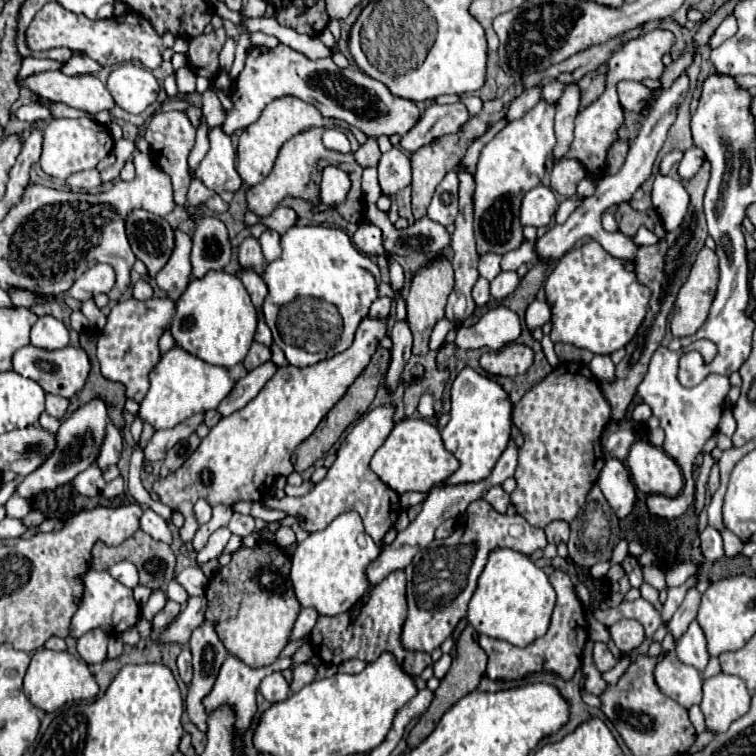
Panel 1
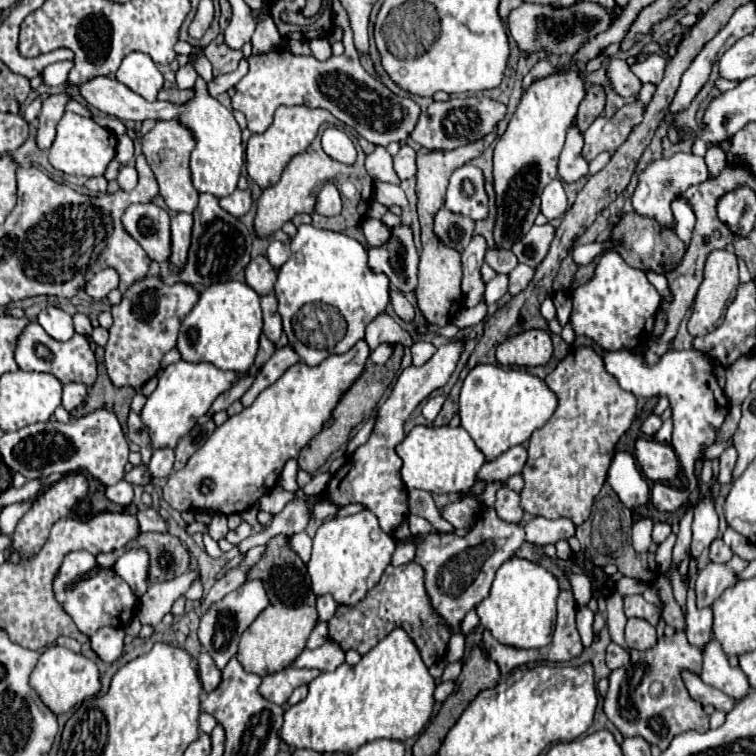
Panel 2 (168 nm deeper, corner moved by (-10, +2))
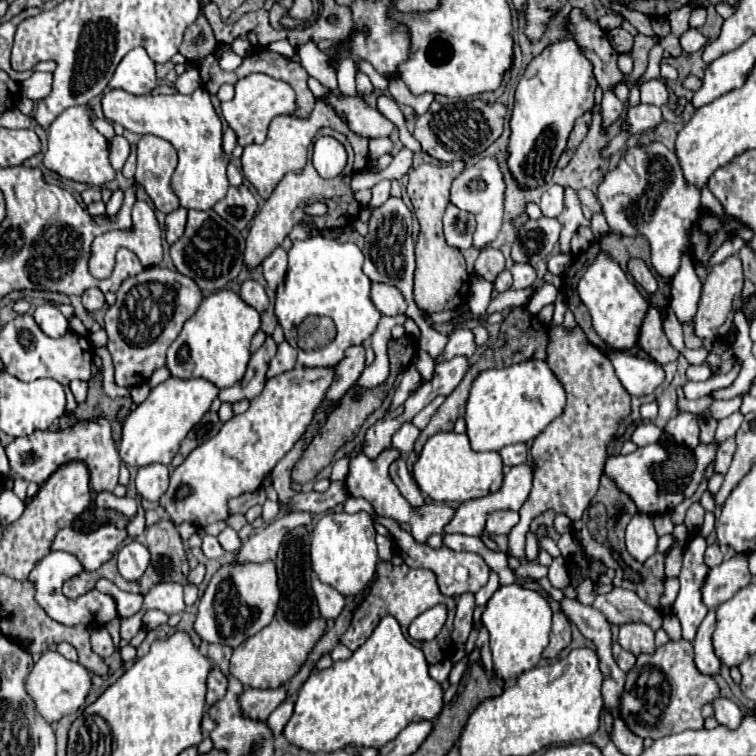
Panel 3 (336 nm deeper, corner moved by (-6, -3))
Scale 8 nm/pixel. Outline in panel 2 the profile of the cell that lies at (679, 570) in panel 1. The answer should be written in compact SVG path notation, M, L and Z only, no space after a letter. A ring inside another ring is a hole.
M716 539L712 545L710 545L710 559L714 563L726 563L730 561L730 557L733 556L730 547L726 547L726 543L722 539Z

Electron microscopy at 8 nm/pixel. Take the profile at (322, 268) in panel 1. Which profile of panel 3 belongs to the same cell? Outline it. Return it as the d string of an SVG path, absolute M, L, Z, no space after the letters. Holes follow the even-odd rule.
M312 236L308 240L294 240L288 252L288 272L284 288L276 294L274 314L284 330L286 342L296 348L298 362L302 366L334 366L344 358L344 352L352 344L362 344L372 336L380 320L380 312L370 300L370 280L362 272L364 254L354 242L334 240L324 236Z

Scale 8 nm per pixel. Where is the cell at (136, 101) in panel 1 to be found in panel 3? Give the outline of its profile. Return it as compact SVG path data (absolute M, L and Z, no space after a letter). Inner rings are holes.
M144 48L130 50L118 64L108 86L122 88L138 96L150 94L156 86L156 74L154 74L154 62L148 58L146 50Z

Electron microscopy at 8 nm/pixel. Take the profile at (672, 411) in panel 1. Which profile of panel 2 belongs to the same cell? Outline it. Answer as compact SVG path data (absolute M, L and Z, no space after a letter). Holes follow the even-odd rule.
M608 351L604 357L608 373L612 373L624 391L636 397L646 395L668 395L670 407L674 411L674 433L672 447L680 459L680 475L686 483L684 489L652 489L652 503L658 511L676 511L688 503L688 495L698 487L694 475L696 459L704 457L704 451L714 443L718 427L728 415L728 399L712 375L712 359L702 351L666 351L654 365L648 365L640 353L634 351Z

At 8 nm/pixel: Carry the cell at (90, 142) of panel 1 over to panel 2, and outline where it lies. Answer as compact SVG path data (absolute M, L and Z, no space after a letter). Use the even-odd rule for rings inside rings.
M66 111L64 117L58 123L58 133L48 149L48 161L54 169L64 171L68 175L84 175L84 177L96 177L104 175L108 163L116 155L116 135L100 125L96 125L92 119L86 119L82 115Z

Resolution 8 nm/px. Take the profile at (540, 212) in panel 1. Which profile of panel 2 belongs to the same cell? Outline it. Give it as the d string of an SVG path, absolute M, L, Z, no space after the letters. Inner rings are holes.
M554 179L542 193L542 213L546 215L548 221L562 217L568 209L568 199L564 193L564 187L560 179Z

